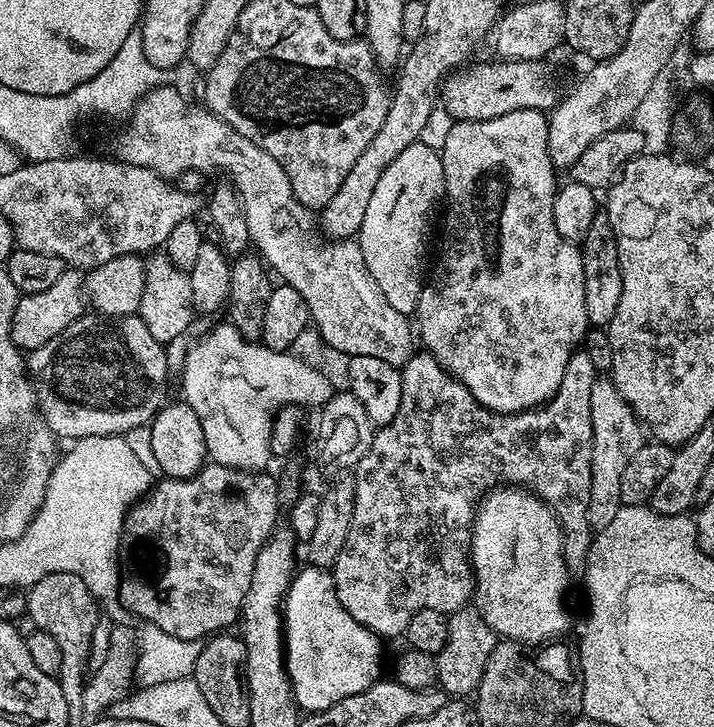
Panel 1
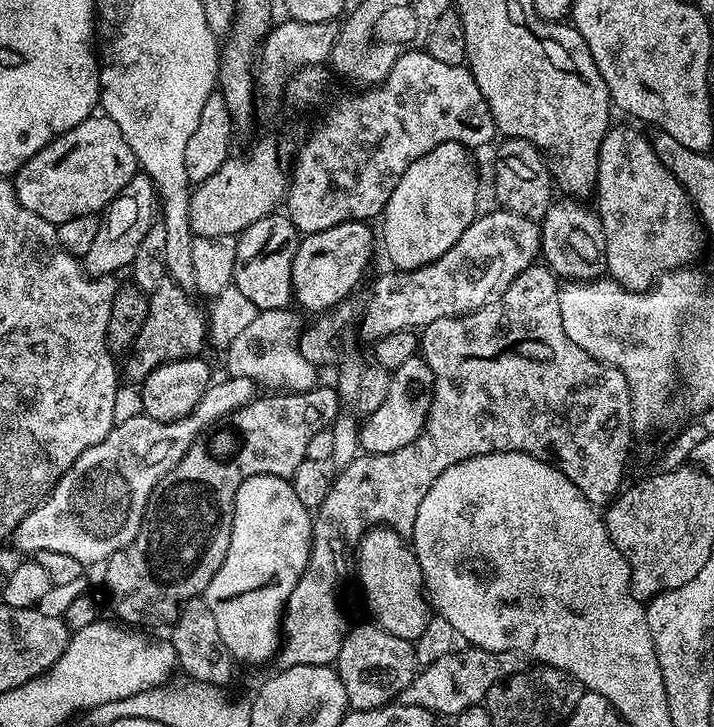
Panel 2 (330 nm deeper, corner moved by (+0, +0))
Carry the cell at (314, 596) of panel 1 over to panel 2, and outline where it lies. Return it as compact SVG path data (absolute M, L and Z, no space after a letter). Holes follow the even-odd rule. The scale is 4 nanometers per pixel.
M251 476L242 482L242 486L238 486L230 525L230 550L226 550L226 558L222 566L218 566L218 574L210 578L210 586L206 586L203 594L233 661L264 664L275 657L282 643L284 607L288 605L288 596L298 586L300 575L308 565L308 555L312 549L312 517L310 509L302 506L298 494L294 494L291 479Z

